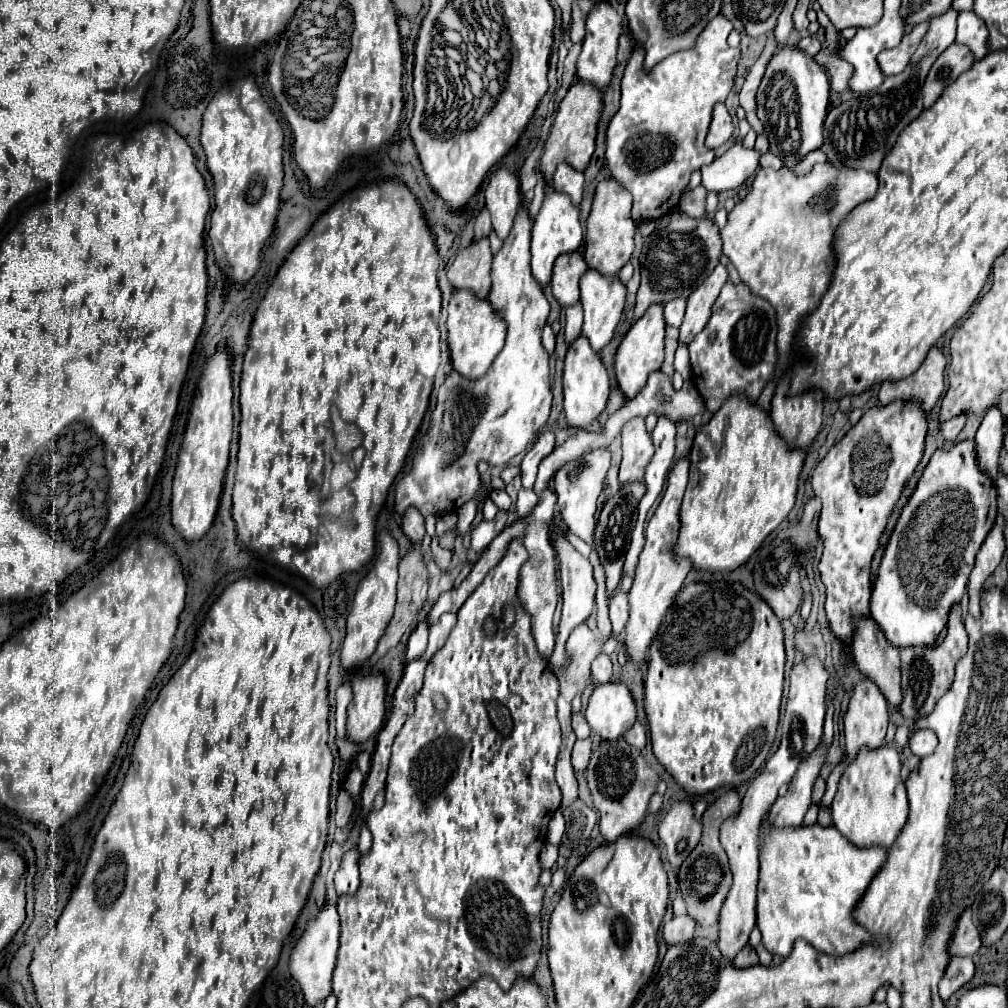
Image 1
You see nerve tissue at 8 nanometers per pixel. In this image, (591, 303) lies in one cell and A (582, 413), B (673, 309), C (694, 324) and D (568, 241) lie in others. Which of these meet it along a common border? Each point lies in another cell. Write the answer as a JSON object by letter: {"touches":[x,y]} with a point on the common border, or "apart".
{"A":{"touches":[589,343]},"B":"apart","C":"apart","D":"apart"}

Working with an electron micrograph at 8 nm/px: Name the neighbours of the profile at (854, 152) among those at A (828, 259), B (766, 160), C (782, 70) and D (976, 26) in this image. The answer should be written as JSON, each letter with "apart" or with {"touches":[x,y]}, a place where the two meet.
{"A":{"touches":[850,167]},"B":"apart","C":{"touches":[822,127]},"D":{"touches":[956,27]}}

